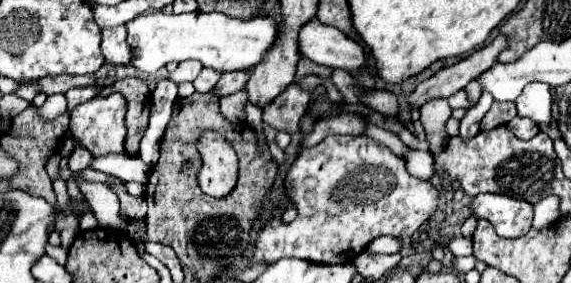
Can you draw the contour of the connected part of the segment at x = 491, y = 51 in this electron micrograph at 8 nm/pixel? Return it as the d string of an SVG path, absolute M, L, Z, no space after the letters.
M499 34L493 42L483 46L481 50L475 50L471 56L459 60L453 66L447 66L439 72L435 72L431 78L423 80L415 92L409 96L411 106L421 106L431 98L447 98L455 94L457 90L463 90L471 80L475 80L481 72L489 70L497 64L499 54L509 46L509 36Z

